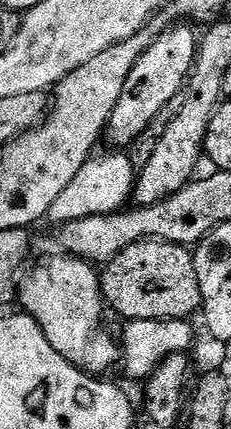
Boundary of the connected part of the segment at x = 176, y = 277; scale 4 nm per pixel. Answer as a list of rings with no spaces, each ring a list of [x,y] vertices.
[[[148,240],[138,242],[125,248],[119,255],[106,263],[101,270],[103,283],[103,300],[123,317],[123,320],[165,320],[166,318],[192,317],[191,313],[198,311],[203,305],[201,284],[197,280],[194,253],[186,246],[178,246],[172,242],[156,242]]]

